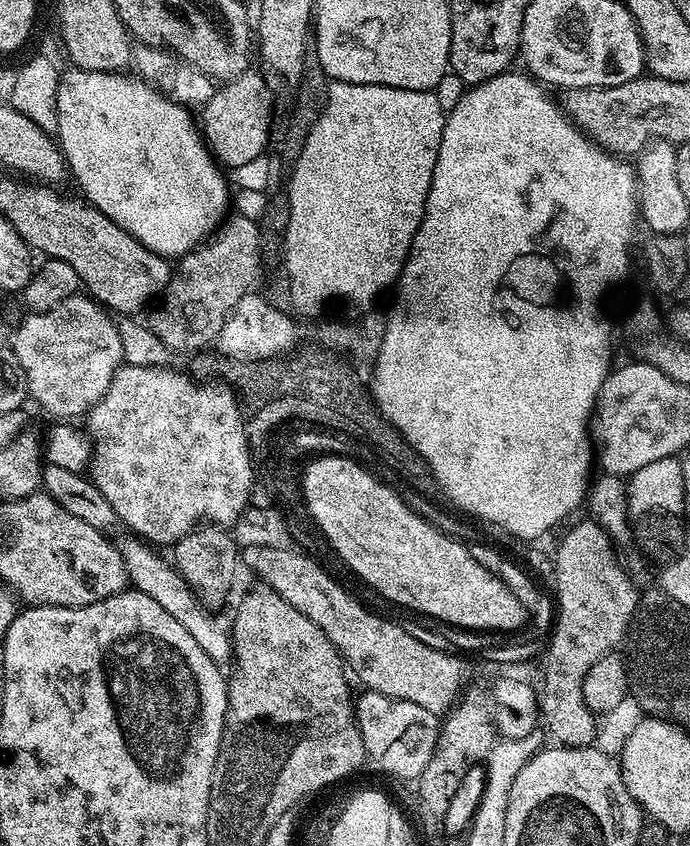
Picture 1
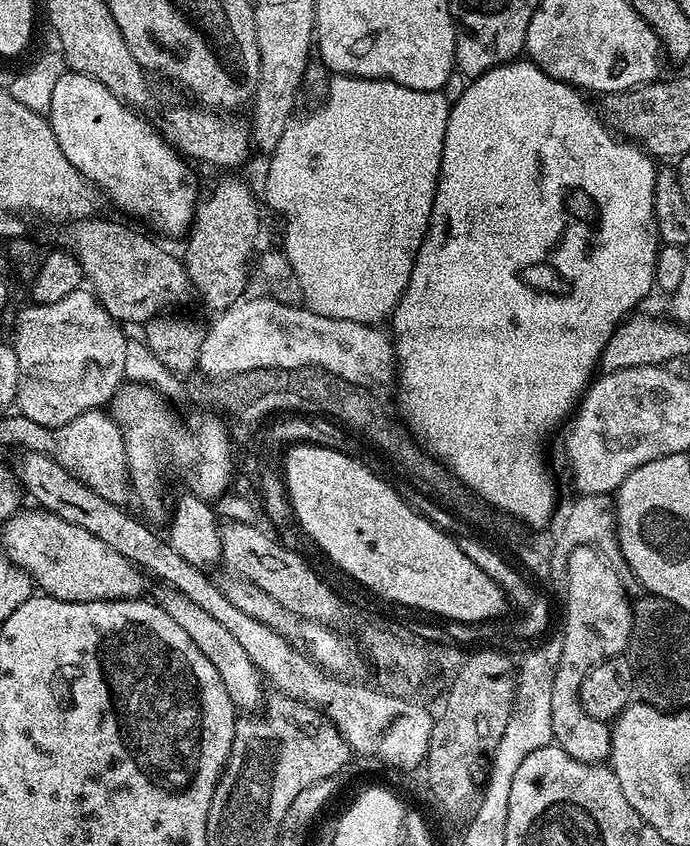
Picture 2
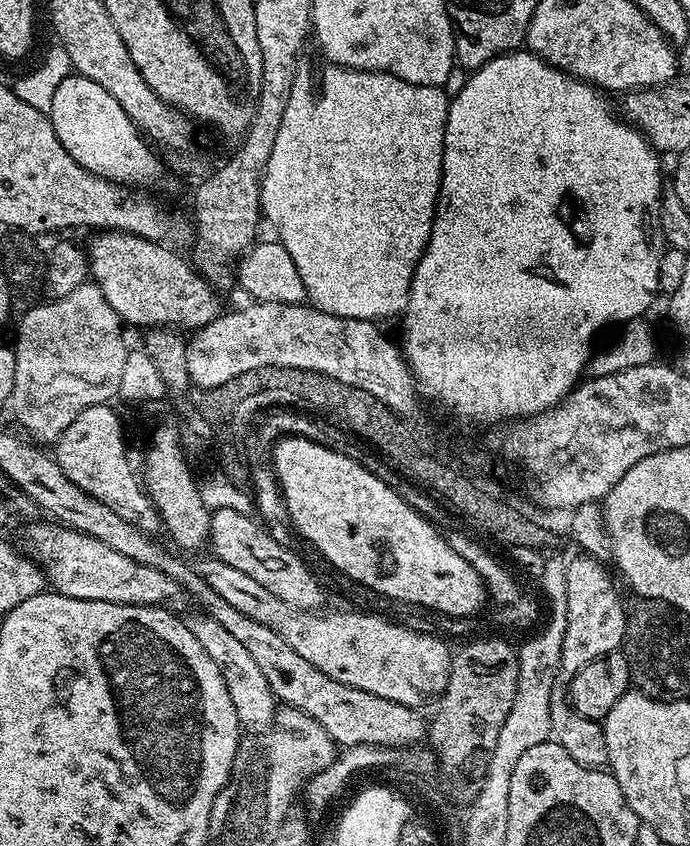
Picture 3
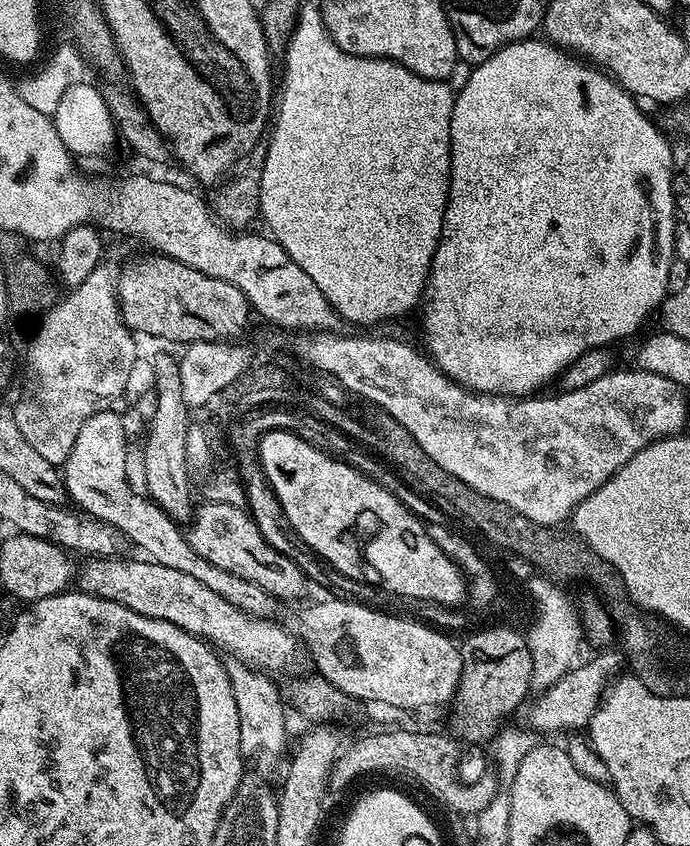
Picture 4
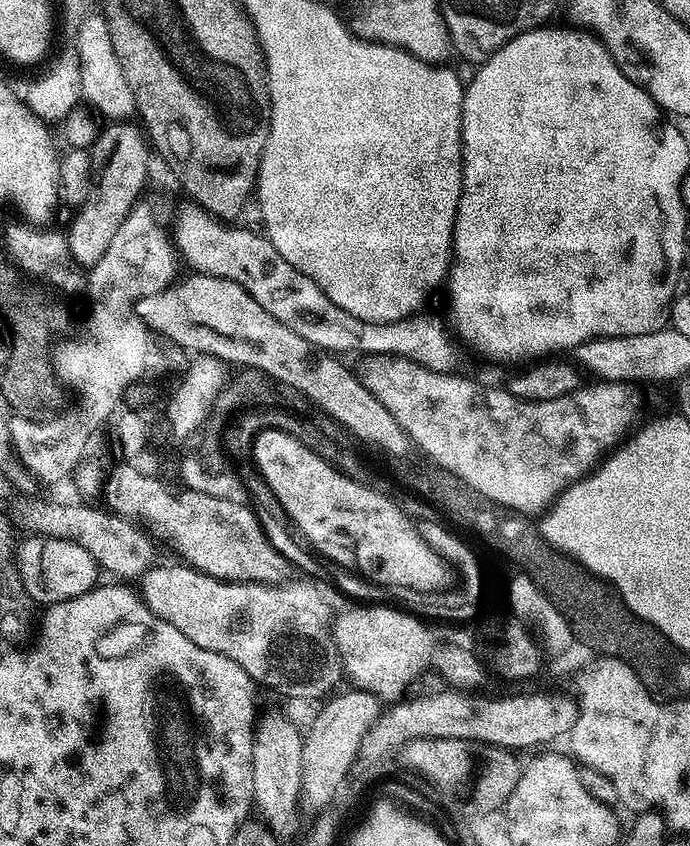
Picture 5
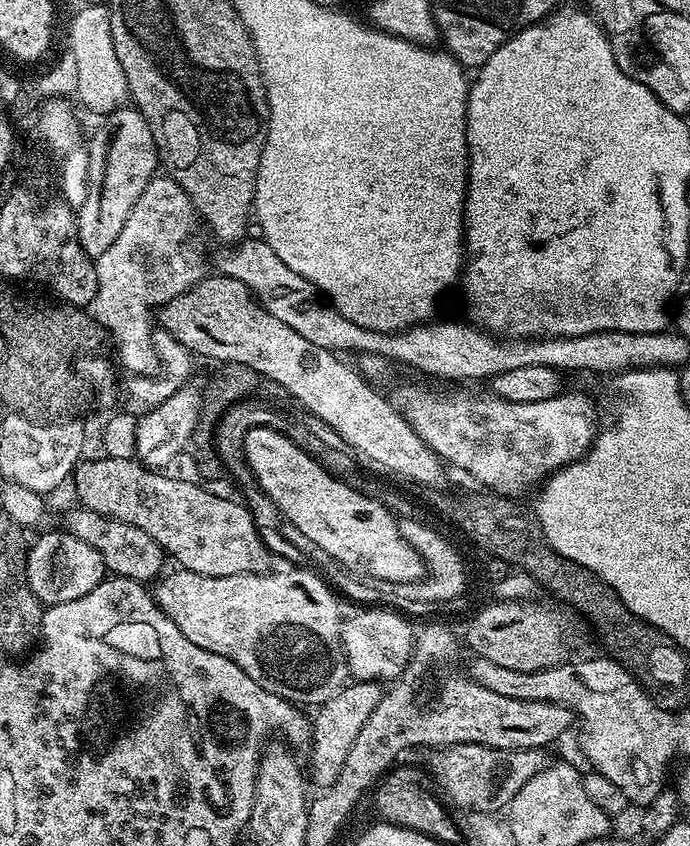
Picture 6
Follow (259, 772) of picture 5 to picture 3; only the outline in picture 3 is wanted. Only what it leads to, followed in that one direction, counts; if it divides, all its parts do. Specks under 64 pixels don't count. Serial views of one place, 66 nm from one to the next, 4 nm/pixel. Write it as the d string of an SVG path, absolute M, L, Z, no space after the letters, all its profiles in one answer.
M199 615L187 617L188 629L190 634L194 634L194 638L198 638L198 646L202 646L202 650L206 650L210 658L214 658L214 666L218 666L226 682L226 690L230 690L230 702L234 702L234 710L240 719L241 729L252 734L263 732L272 723L272 717L275 716L278 707L277 698L266 682L266 674L258 670L254 658L250 658L250 653L242 647L242 642L238 642L238 638L234 638L234 634L226 631L226 626L214 622L212 616Z

